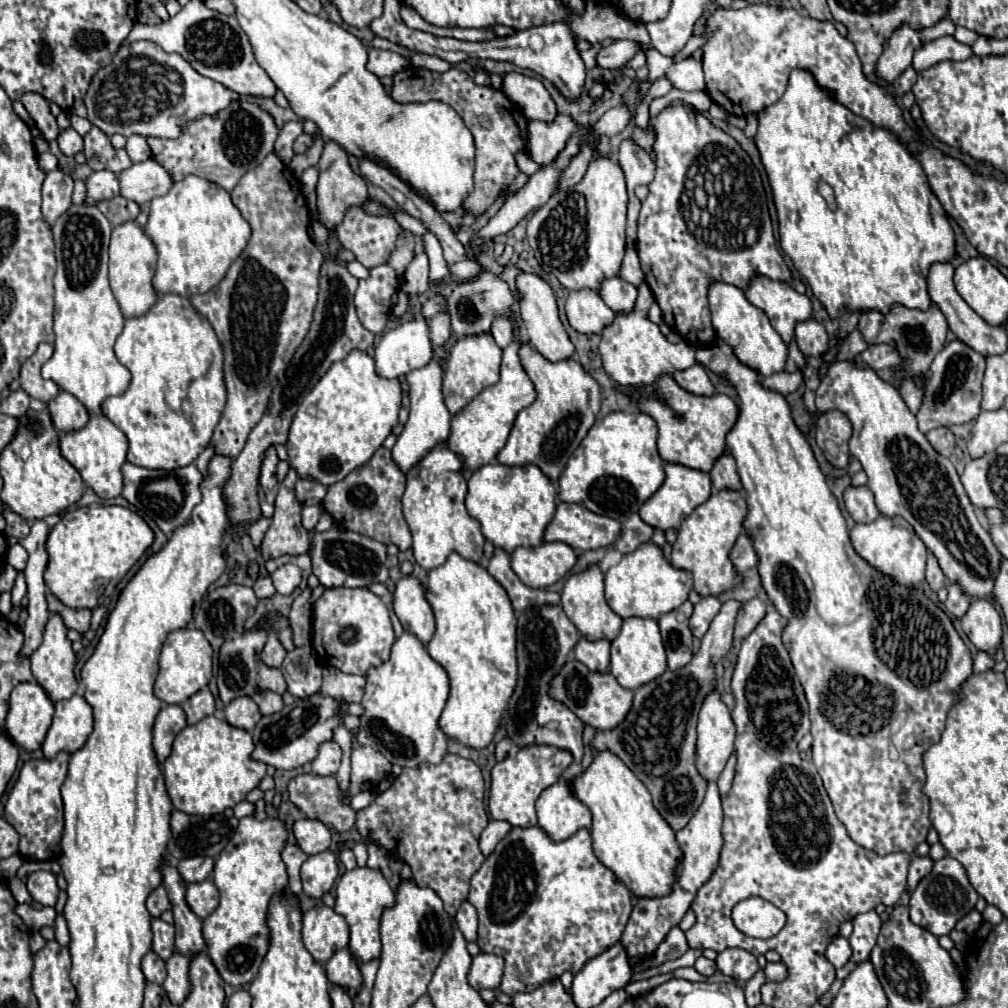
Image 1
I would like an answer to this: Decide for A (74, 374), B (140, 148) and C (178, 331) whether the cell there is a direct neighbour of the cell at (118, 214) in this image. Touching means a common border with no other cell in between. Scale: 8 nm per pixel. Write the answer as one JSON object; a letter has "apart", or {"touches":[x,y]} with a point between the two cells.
{"A":{"touches":[104,214]},"B":"apart","C":"apart"}

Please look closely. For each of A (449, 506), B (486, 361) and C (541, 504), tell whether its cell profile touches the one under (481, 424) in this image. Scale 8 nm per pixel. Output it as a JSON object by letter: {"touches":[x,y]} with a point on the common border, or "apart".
{"A":{"touches":[456,453]},"B":{"touches":[486,386]},"C":{"touches":[484,464]}}

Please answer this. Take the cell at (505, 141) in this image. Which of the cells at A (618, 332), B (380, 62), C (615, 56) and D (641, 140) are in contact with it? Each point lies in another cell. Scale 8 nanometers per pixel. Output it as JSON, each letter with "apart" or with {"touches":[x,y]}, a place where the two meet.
{"A":"apart","B":{"touches":[401,71]},"C":"apart","D":"apart"}

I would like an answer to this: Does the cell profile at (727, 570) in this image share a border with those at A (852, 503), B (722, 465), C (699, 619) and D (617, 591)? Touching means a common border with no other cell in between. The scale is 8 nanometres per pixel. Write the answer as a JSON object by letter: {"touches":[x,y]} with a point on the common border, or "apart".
{"A":"apart","B":{"touches":[728,489]},"C":{"touches":[710,595]},"D":{"touches":[683,570]}}

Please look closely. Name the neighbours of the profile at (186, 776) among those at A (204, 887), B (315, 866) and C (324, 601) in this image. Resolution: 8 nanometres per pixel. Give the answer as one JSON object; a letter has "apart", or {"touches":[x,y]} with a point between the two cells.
{"A":"apart","B":"apart","C":"apart"}

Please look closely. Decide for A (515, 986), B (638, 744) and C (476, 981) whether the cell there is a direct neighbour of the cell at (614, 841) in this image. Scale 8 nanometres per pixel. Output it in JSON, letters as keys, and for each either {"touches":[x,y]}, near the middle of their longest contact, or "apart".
{"A":{"touches":[607,866]},"B":{"touches":[641,782]},"C":"apart"}

